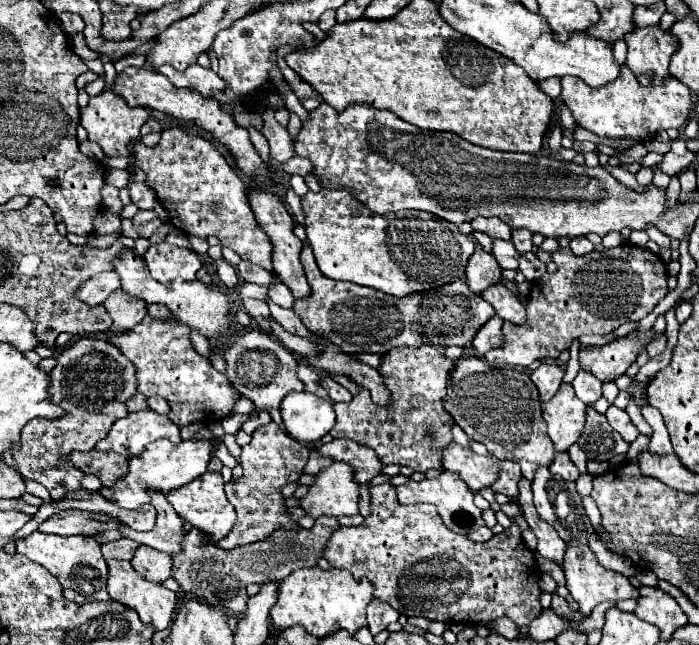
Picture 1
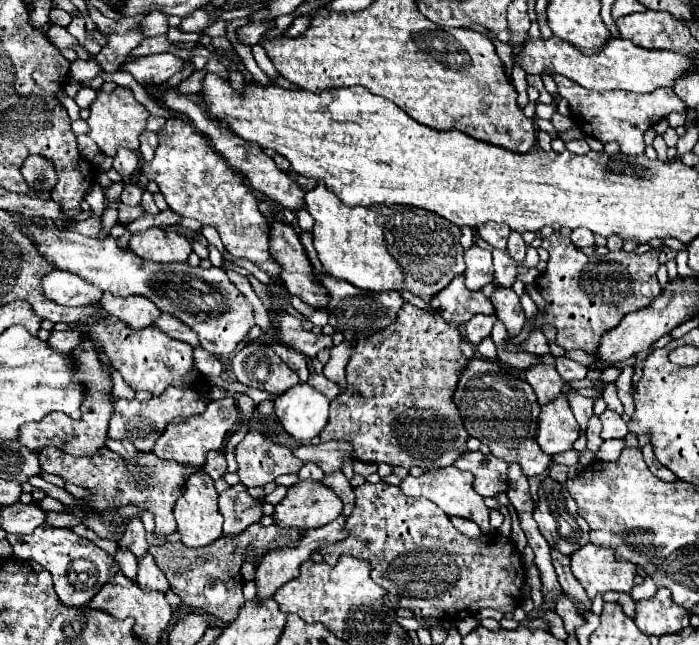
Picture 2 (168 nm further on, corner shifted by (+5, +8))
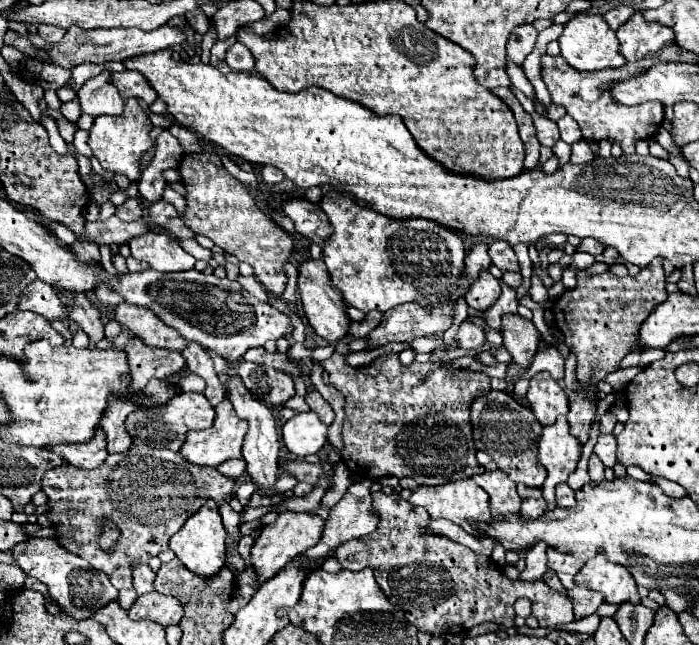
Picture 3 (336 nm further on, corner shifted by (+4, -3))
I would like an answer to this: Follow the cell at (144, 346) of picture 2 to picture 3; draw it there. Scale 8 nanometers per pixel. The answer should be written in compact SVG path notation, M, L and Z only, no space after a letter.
M129 337L119 347L123 347L129 357L133 377L129 383L129 395L143 395L143 389L151 379L167 379L171 373L181 371L187 365L179 351L149 347L135 337Z

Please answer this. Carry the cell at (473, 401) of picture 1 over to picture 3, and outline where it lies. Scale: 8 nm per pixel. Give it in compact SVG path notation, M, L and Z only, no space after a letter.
M487 391L479 395L471 403L471 427L473 427L473 441L479 451L485 451L493 457L497 467L509 475L515 483L525 483L529 487L541 487L545 481L545 471L539 467L539 459L535 455L539 435L543 425L537 423L533 411L519 403L507 391Z

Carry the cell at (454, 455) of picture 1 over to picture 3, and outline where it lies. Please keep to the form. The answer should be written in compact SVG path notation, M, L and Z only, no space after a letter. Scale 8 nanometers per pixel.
M495 469L495 471L485 471L481 475L473 475L471 477L479 487L483 487L491 499L491 517L493 519L501 519L507 515L515 515L519 513L519 505L521 505L521 497L517 495L515 483L509 481L509 477Z

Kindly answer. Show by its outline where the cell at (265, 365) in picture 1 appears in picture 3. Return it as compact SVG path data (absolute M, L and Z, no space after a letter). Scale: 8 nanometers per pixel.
M241 361L239 377L243 385L251 391L251 395L255 395L255 399L259 399L261 403L267 403L269 407L283 405L295 395L293 379L277 369L267 369L249 361Z

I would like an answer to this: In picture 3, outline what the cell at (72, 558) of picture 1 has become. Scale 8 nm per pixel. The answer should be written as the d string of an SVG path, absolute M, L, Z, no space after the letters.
M29 537L27 541L13 547L13 559L27 575L43 581L49 587L51 599L73 619L87 619L99 607L113 601L119 593L111 585L107 573L93 569L83 557L63 549L61 543L55 543L55 537Z

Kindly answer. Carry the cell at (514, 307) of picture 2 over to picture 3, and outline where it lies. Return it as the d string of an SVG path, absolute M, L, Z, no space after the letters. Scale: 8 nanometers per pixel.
M503 315L503 345L505 349L511 353L513 361L519 365L529 365L533 355L537 353L537 345L539 345L539 331L535 329L535 325L527 319L523 319L521 315Z

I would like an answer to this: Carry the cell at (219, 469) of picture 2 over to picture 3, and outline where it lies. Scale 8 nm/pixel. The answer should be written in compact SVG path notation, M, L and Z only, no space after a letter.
M243 457L241 459L229 459L229 461L221 463L217 469L223 471L223 475L229 475L231 479L239 479L245 473L245 463L243 463Z

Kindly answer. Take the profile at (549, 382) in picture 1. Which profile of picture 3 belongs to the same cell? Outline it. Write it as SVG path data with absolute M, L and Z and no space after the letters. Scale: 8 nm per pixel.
M543 371L529 381L527 401L541 425L551 425L559 415L567 415L569 411L565 391L551 375Z

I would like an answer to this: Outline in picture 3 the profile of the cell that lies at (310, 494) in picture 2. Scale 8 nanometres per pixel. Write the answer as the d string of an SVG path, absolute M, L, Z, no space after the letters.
M283 511L279 513L277 521L271 525L265 525L251 549L251 563L255 567L255 571L259 573L261 581L271 579L273 575L277 575L293 557L297 557L299 553L303 553L305 549L317 545L317 541L321 539L325 527L325 519L321 519L315 513L297 513L297 511Z

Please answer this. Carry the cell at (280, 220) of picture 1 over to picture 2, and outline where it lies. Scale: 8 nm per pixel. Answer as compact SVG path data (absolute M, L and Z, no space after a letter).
M278 220L270 226L270 254L282 266L280 280L292 296L298 296L304 304L308 304L312 308L318 308L318 310L324 310L328 306L328 292L322 286L322 282L316 278L312 262L310 262L304 246L302 246L302 242L300 242L300 238L298 238L298 234L294 232L292 226L286 226Z

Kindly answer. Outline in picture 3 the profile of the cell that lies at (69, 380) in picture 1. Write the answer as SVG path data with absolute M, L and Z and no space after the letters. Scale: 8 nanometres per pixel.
M99 429L99 431L95 431L93 439L89 439L87 443L67 443L67 445L55 445L55 447L47 447L47 449L61 455L63 461L73 467L95 469L107 459L105 445L107 445L105 433L103 433L103 429Z

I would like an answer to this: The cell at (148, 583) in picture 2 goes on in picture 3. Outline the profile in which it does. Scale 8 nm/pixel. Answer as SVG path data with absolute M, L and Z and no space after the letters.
M147 593L133 603L133 607L129 609L129 617L151 619L167 627L171 623L179 623L179 619L183 617L183 605L177 599L171 599L161 593Z

